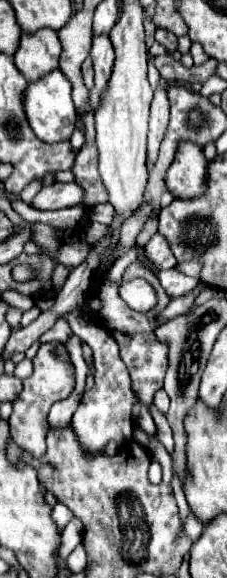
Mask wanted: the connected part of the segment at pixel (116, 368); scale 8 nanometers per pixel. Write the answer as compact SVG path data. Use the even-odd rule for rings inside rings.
M71 312L65 316L69 320L69 326L73 330L73 334L77 334L81 340L85 340L91 350L93 350L93 358L95 358L95 386L91 390L85 392L83 400L79 402L71 426L77 434L77 440L81 442L81 446L89 452L89 454L101 454L103 446L109 440L121 440L127 442L133 436L133 404L137 404L137 396L133 394L131 388L131 378L127 372L127 366L123 364L123 360L119 358L119 348L113 342L111 334L97 324L93 318L85 316L83 312Z

